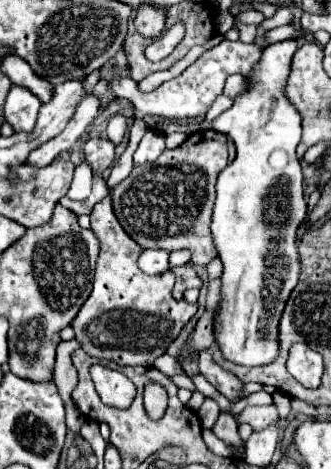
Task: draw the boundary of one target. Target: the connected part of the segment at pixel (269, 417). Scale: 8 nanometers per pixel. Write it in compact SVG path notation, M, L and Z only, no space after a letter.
M271 404L271 406L247 406L245 412L247 412L247 424L251 424L255 432L265 430L269 424L279 420L275 404Z

